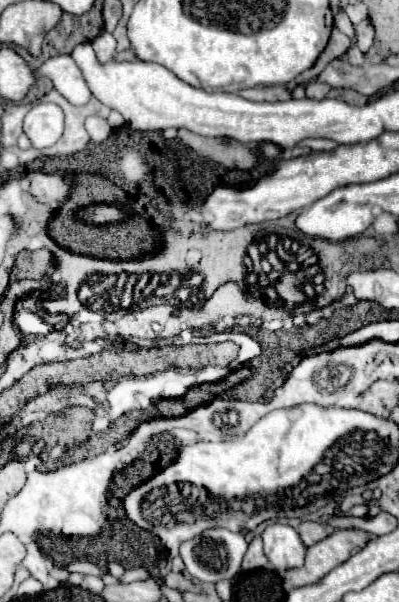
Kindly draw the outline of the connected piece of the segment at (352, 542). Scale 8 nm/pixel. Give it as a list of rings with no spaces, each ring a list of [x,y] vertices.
[[[335,530],[331,536],[307,548],[305,564],[289,570],[285,580],[291,586],[307,586],[319,582],[329,570],[343,564],[347,558],[357,554],[369,540],[365,530]]]

